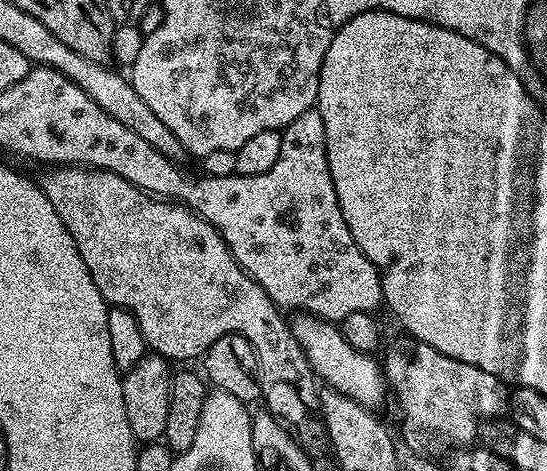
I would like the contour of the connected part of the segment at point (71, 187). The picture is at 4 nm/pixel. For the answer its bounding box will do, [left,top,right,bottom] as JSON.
[39,165,326,453]

